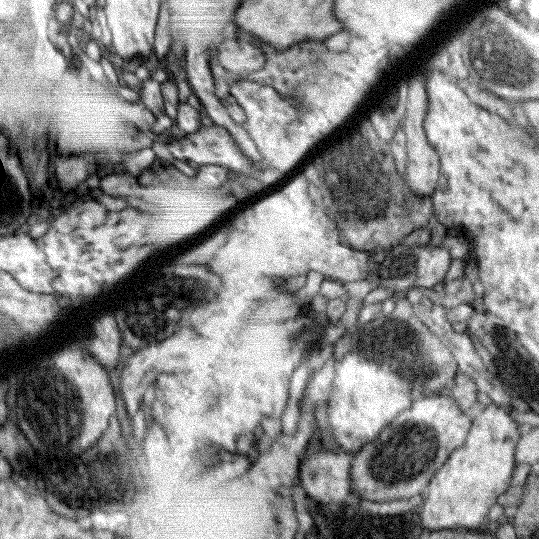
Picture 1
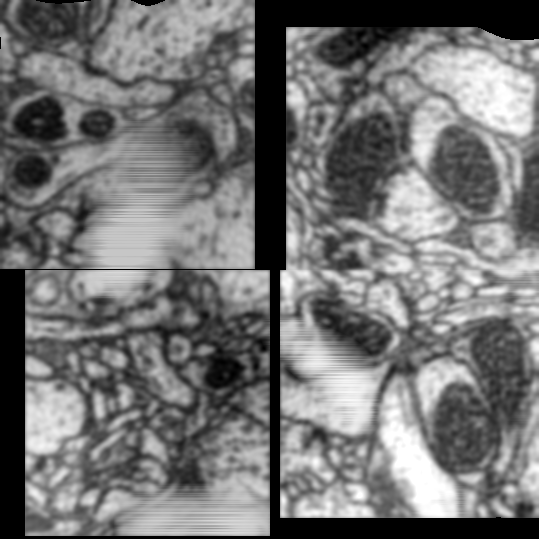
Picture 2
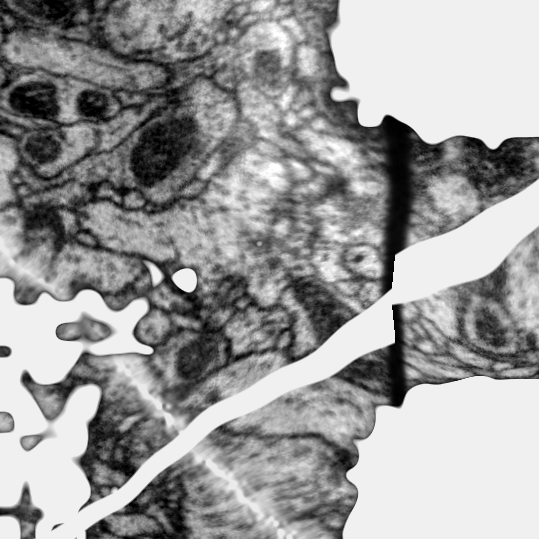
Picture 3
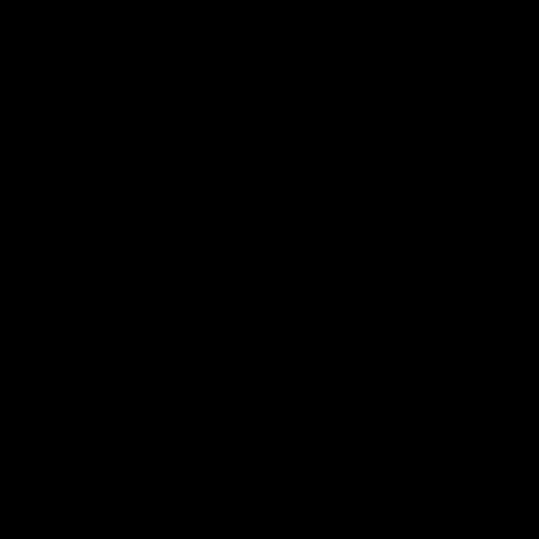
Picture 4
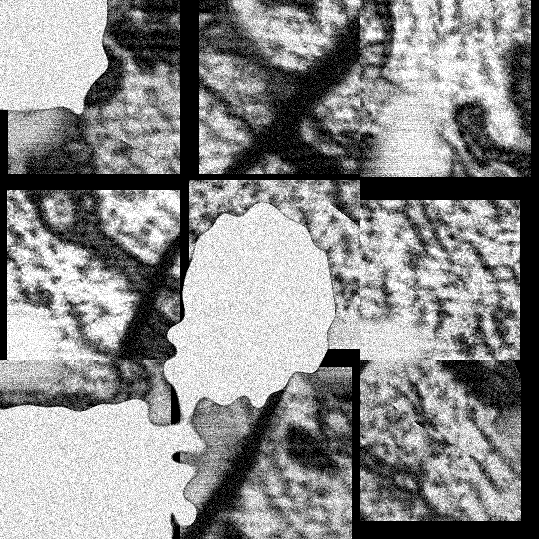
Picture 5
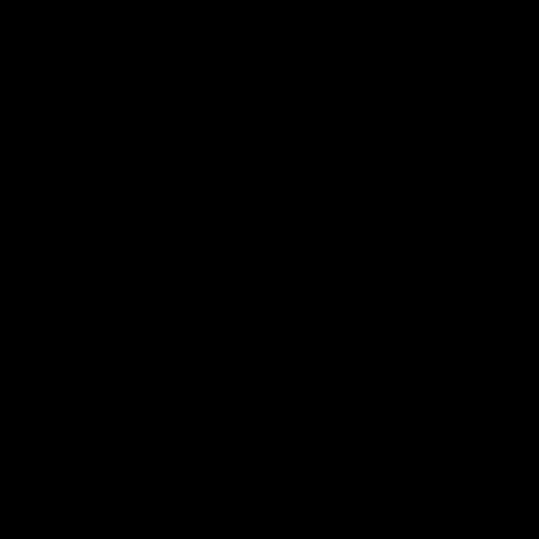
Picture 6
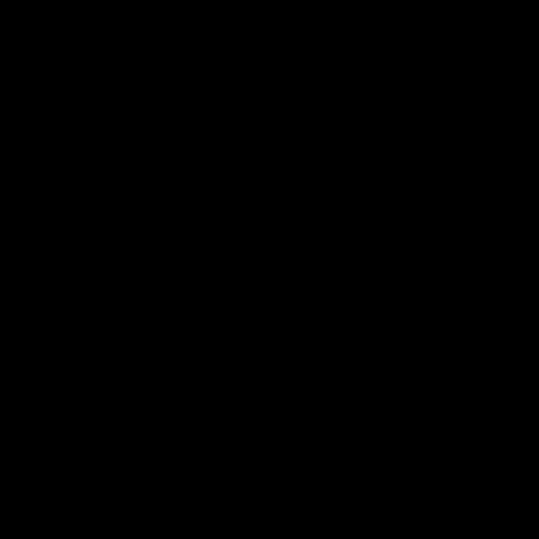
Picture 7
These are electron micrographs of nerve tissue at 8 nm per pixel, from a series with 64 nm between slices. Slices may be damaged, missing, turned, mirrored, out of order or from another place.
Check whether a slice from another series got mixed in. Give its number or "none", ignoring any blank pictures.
5

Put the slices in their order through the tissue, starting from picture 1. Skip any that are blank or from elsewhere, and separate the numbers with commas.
1, 2, 3

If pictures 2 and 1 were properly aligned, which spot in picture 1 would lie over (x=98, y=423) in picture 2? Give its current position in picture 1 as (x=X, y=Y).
(x=120, y=75)

